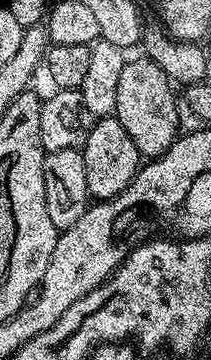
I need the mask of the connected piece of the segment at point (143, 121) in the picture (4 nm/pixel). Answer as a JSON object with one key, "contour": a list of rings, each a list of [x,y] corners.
{"contour":[[[145,57],[131,58],[124,65],[124,69],[120,69],[120,81],[116,84],[116,105],[114,106],[113,118],[118,119],[120,125],[124,125],[124,129],[128,129],[128,137],[132,137],[132,142],[136,144],[139,156],[145,157],[147,160],[162,155],[174,144],[174,140],[180,134],[178,103],[174,100],[173,90],[175,91],[175,88],[164,73],[164,69],[160,69],[160,65],[156,65]]]}

